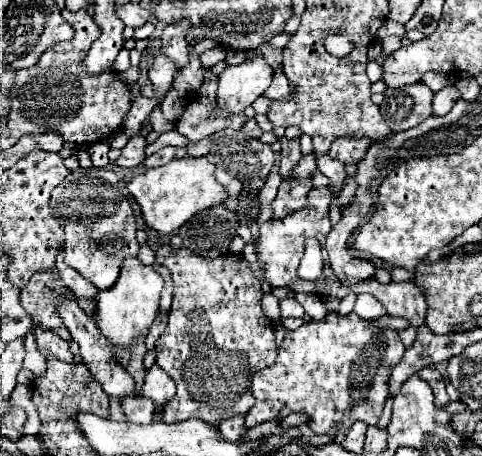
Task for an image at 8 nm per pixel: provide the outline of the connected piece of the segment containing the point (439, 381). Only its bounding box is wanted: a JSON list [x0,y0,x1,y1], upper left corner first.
[418,367,449,407]

